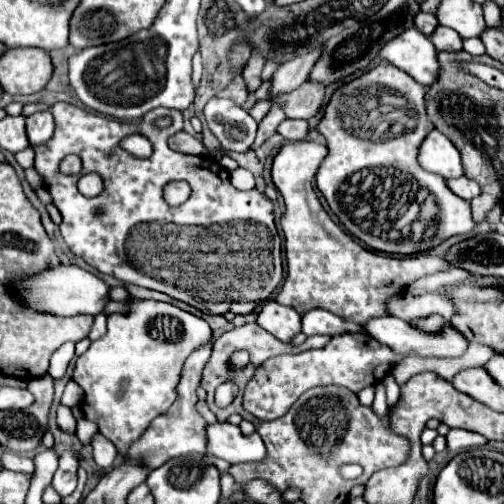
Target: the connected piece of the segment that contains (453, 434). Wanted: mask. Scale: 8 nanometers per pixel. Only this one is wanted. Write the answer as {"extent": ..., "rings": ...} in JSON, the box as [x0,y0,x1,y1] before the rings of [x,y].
{"extent":[447,429,487,453],"rings":[[[451,429],[447,433],[447,449],[453,453],[461,453],[467,447],[477,447],[477,445],[485,445],[487,439],[479,433],[473,431],[465,431],[465,429]]]}

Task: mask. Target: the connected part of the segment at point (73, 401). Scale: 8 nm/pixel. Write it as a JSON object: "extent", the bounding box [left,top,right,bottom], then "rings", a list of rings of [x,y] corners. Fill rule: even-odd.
{"extent":[61,381,83,407],"rings":[[[69,381],[67,387],[65,387],[65,391],[63,391],[61,403],[63,403],[63,405],[69,405],[69,407],[75,407],[75,405],[81,403],[81,399],[83,399],[81,387],[77,387],[77,383],[71,383],[71,381]]]}

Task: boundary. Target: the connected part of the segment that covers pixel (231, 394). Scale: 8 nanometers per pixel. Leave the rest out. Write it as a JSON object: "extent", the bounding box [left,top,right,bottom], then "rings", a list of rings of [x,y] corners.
{"extent":[215,381,237,407],"rings":[[[227,381],[227,383],[219,385],[219,389],[215,393],[215,401],[217,401],[219,407],[227,407],[235,399],[235,395],[237,395],[237,385]]]}

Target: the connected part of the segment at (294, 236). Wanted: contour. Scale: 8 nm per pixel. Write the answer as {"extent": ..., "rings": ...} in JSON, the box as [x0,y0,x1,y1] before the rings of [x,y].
{"extent":[273,141,451,325],"rings":[[[291,141],[281,147],[273,161],[273,181],[275,187],[281,191],[285,199],[285,215],[281,217],[281,227],[285,233],[285,257],[287,257],[287,279],[277,295],[277,303],[293,307],[299,315],[305,315],[311,309],[327,309],[343,319],[349,319],[353,323],[365,325],[373,317],[383,317],[389,315],[387,311],[387,301],[393,295],[399,295],[401,291],[407,289],[415,279],[421,279],[425,275],[433,275],[439,271],[449,271],[451,263],[443,257],[433,257],[429,253],[419,253],[415,257],[387,257],[379,255],[375,251],[365,249],[359,245],[349,233],[345,233],[323,209],[319,203],[315,189],[313,189],[313,179],[315,173],[321,165],[321,161],[327,155],[327,147],[319,145],[315,141]]]}

